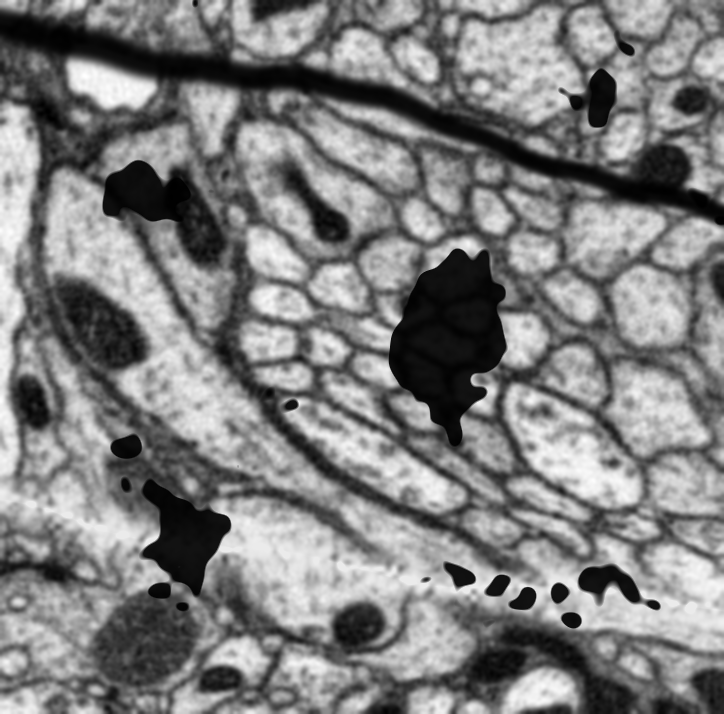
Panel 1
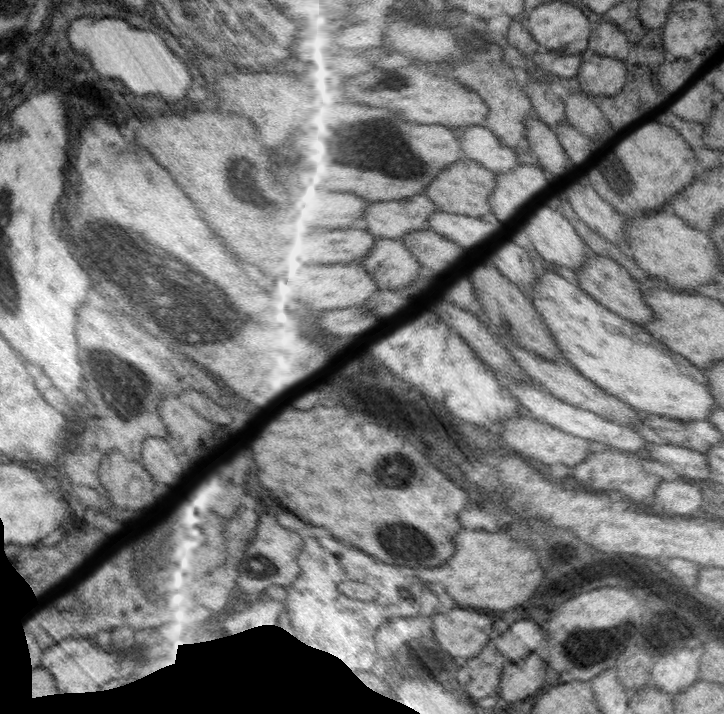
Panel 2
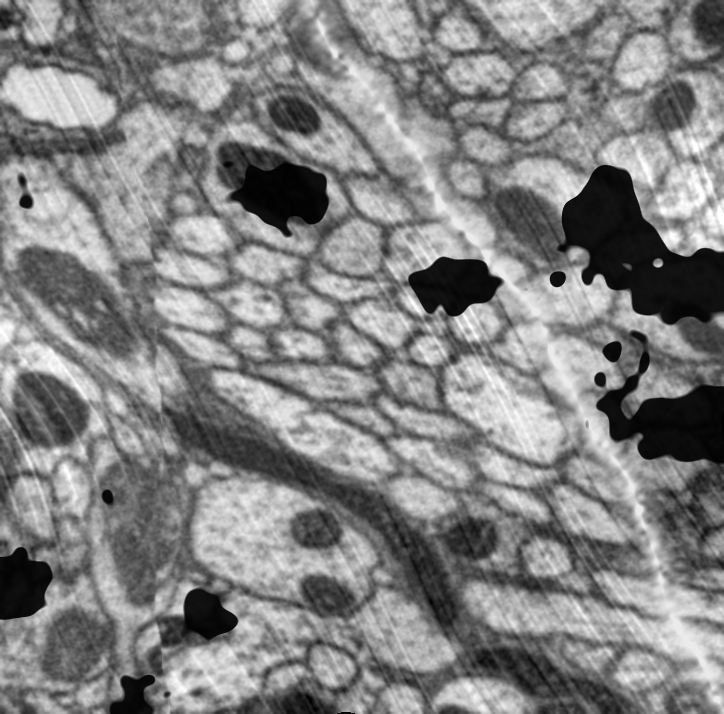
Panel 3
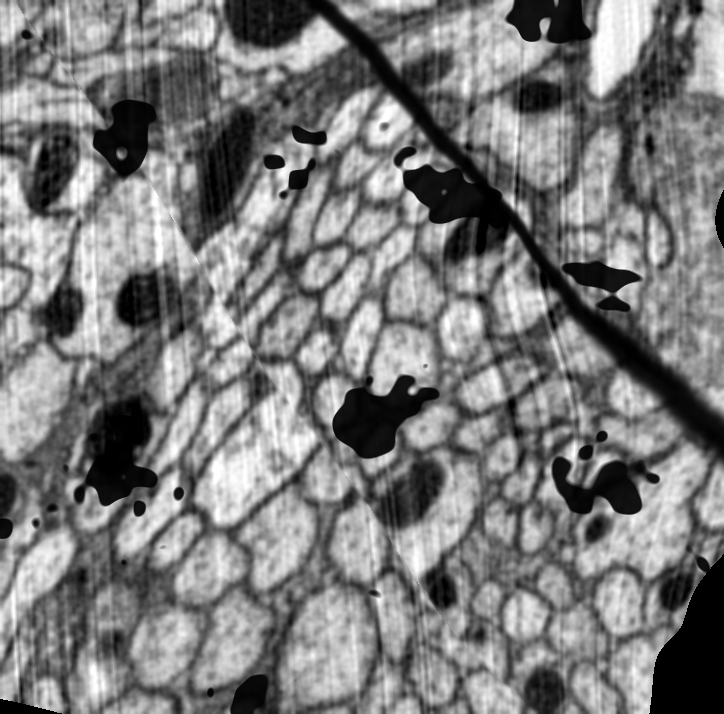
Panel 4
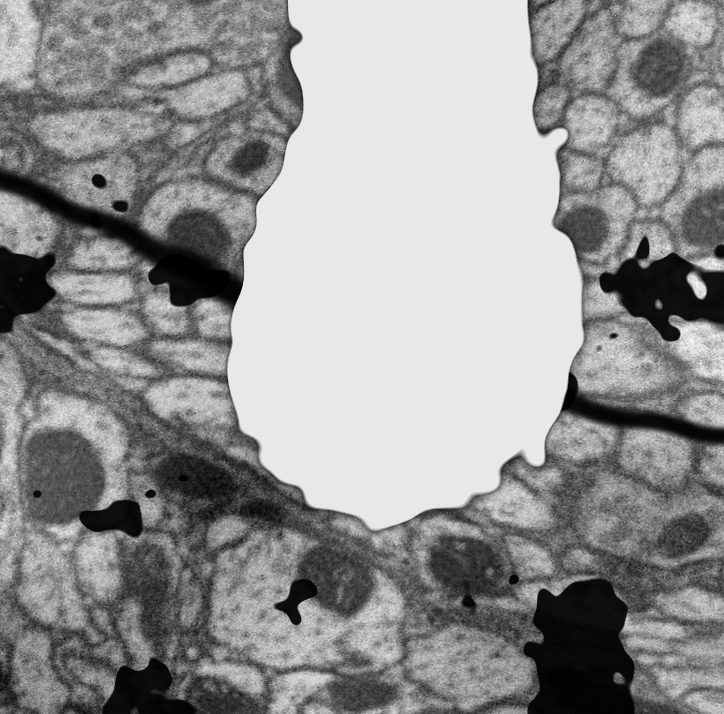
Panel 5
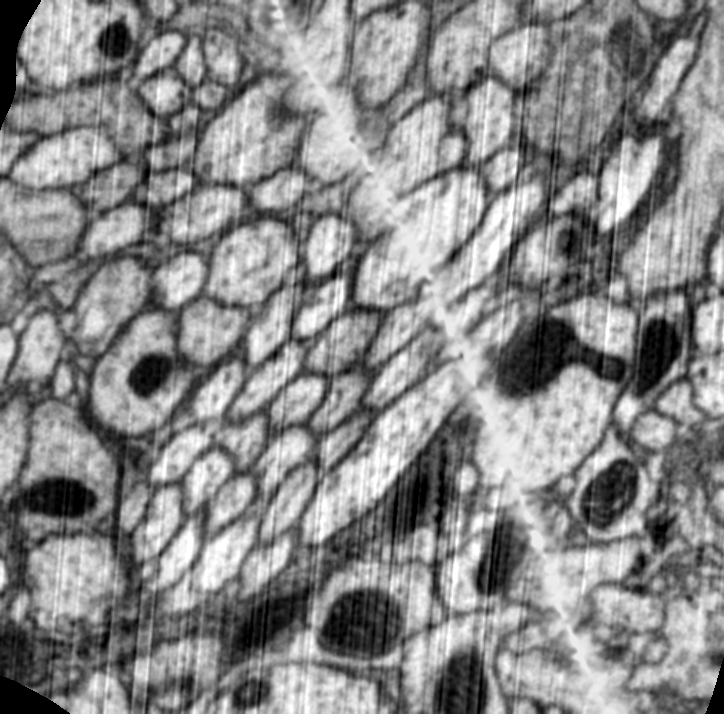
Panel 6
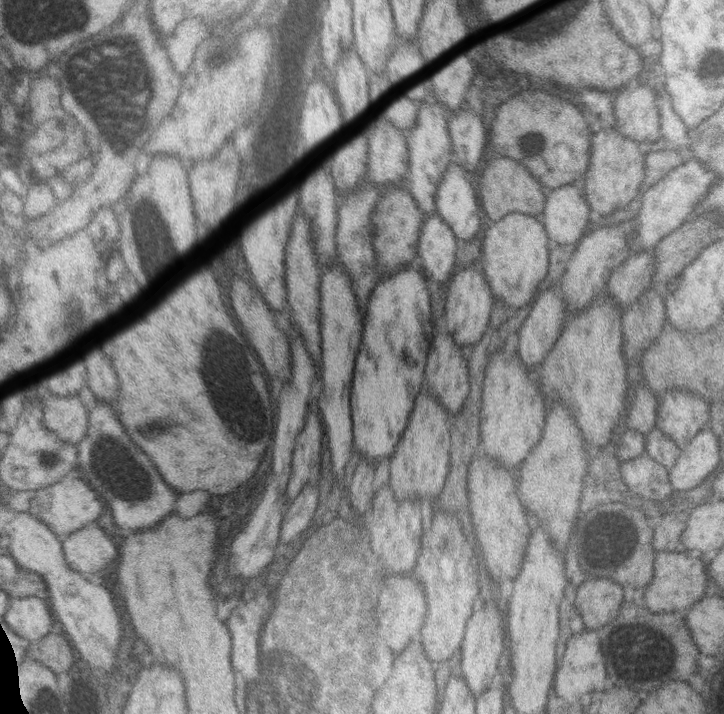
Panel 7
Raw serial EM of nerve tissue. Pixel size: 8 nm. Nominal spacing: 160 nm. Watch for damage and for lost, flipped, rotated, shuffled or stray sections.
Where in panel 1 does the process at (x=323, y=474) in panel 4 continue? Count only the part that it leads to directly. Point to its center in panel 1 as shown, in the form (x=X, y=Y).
(x=575, y=372)

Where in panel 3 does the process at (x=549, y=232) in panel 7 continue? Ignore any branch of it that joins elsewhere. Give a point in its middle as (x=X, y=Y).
(x=385, y=205)

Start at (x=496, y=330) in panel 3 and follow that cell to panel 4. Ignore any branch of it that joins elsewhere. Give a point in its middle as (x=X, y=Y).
(x=334, y=404)

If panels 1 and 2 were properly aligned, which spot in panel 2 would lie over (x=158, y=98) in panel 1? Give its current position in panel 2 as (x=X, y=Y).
(x=211, y=109)

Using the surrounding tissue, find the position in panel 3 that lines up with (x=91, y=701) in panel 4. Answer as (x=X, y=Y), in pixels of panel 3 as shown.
(x=710, y=494)

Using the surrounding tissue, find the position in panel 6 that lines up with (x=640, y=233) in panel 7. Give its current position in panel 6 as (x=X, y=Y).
(x=101, y=233)

